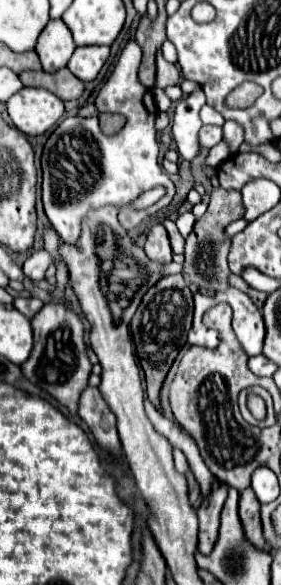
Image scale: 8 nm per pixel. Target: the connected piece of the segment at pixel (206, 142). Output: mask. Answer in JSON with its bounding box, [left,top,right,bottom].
[200,125,222,149]

